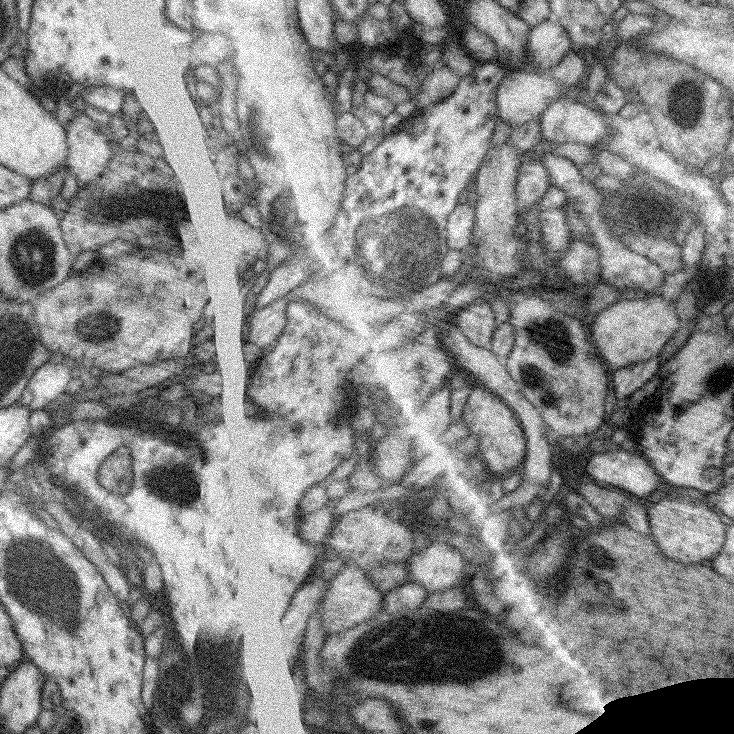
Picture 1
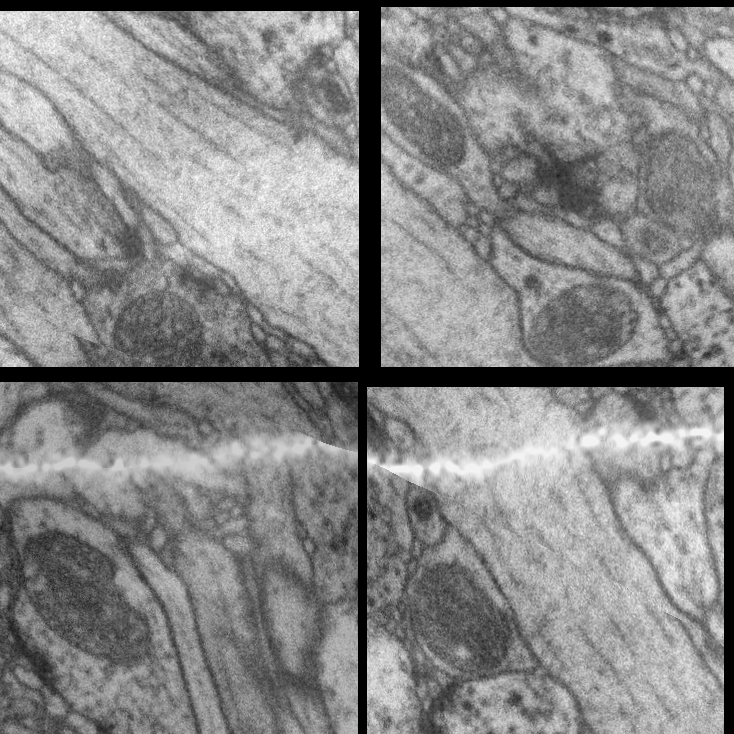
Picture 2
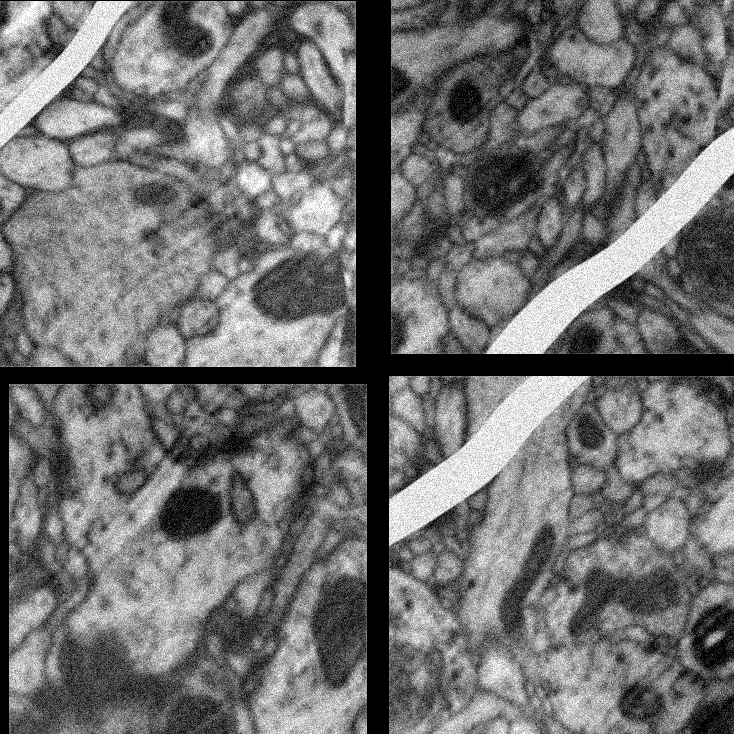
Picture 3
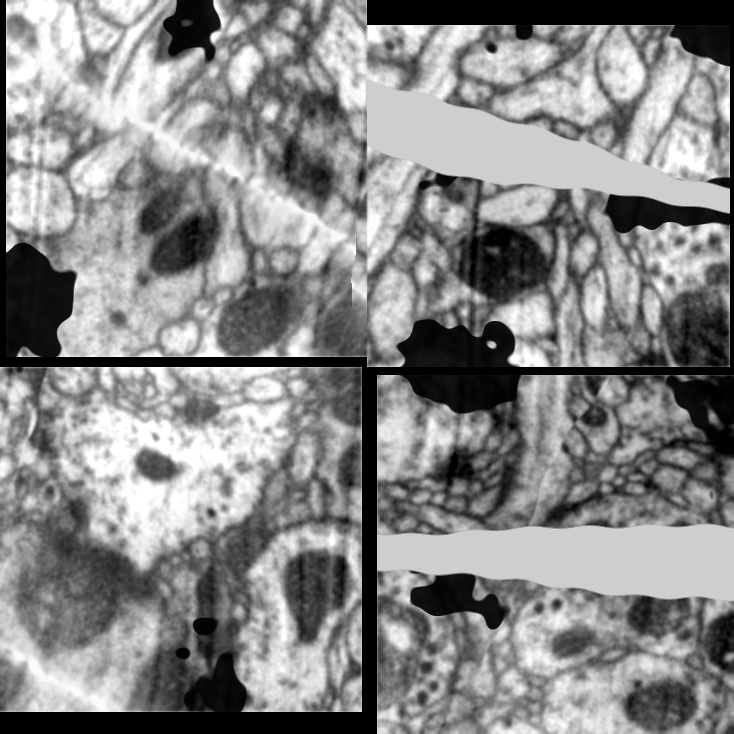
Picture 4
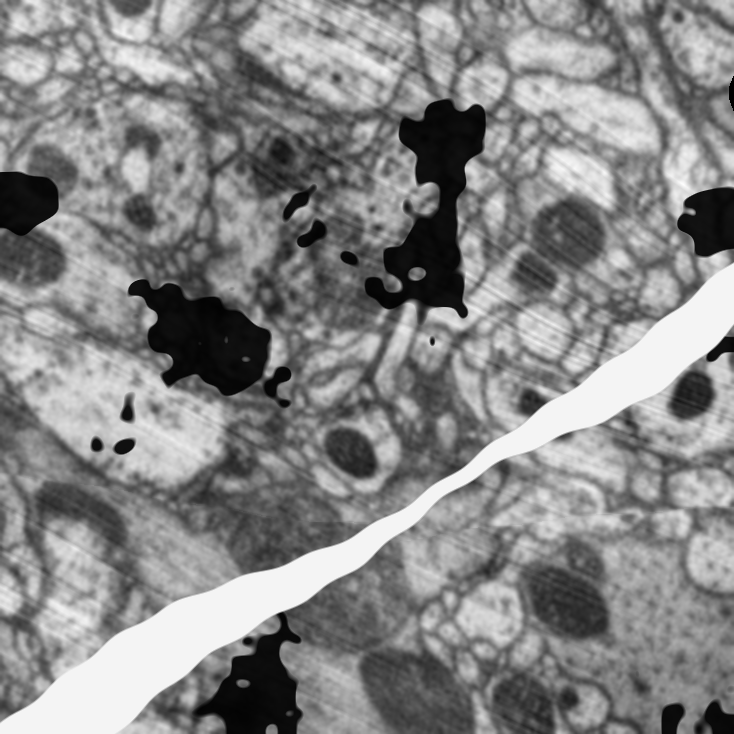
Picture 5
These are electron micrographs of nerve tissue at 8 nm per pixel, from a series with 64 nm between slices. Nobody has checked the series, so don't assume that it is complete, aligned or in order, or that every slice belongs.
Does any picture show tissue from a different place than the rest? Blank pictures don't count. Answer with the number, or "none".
2

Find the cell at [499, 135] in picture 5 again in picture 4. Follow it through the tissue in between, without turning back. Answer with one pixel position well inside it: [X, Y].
[624, 283]

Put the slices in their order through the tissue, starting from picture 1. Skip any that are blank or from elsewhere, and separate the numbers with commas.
1, 3, 4, 5

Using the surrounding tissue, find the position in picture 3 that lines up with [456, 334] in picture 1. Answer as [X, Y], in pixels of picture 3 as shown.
[678, 342]

